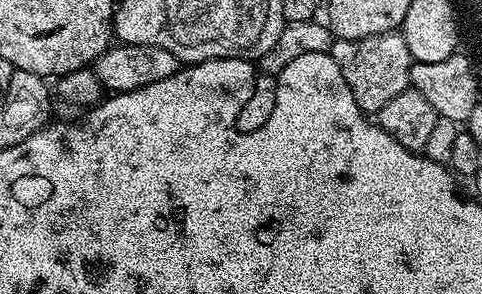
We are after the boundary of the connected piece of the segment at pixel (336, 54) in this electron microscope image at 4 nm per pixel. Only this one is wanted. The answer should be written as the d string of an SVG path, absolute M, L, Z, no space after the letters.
M401 32L368 35L364 39L336 39L329 55L336 67L340 67L340 75L344 75L344 83L348 83L352 99L356 99L358 106L367 115L377 115L384 103L400 95L400 91L411 88L412 58Z

